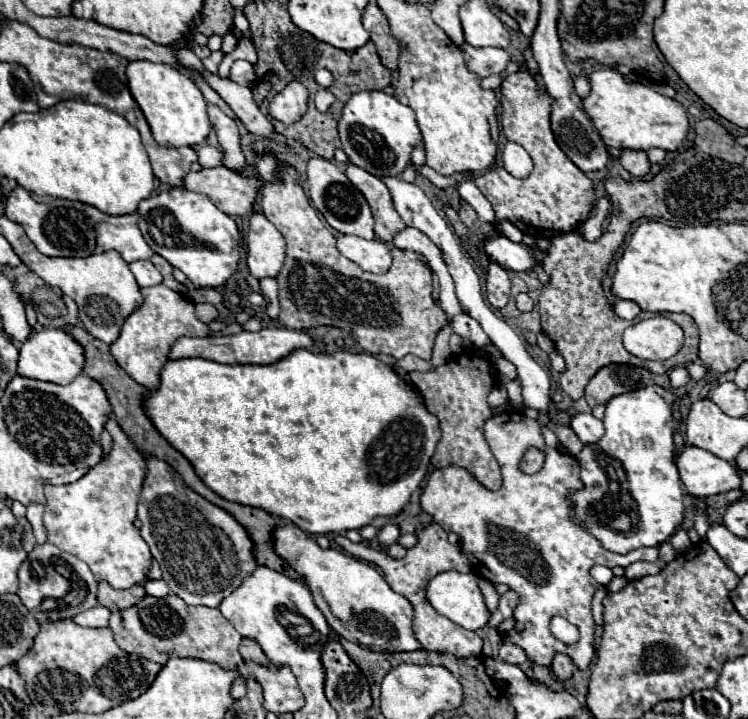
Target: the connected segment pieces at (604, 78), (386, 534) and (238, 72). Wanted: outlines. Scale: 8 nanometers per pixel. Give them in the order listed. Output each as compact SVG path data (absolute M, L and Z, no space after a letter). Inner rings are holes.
M599 69L587 75L591 93L583 101L585 113L593 119L605 145L615 149L637 149L649 151L653 147L665 151L677 151L689 133L689 119L685 107L669 99L643 83L627 81L617 69Z
M393 523L385 525L385 527L379 531L379 535L377 535L377 541L379 541L379 547L381 547L381 549L387 549L387 547L393 545L397 539L399 539L399 527L393 525Z
M237 59L231 67L231 75L229 75L235 83L241 83L245 87L253 87L257 83L257 79L253 79L253 65L243 61L243 59Z

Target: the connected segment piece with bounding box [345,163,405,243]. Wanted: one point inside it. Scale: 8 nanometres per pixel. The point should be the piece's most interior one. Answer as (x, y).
(387, 223)

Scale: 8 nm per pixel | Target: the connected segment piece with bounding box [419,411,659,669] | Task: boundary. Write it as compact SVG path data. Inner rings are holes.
M519 411L493 415L485 423L485 439L503 473L501 489L489 491L481 487L481 483L461 467L435 469L421 493L421 509L433 517L433 523L461 537L461 547L467 557L471 557L479 575L493 583L507 583L519 595L519 605L513 615L517 625L507 631L503 641L519 645L535 665L549 667L555 653L567 653L579 669L587 669L595 655L591 599L599 589L599 583L589 577L589 569L593 565L629 567L635 561L657 561L659 551L655 547L643 547L629 555L613 555L587 531L573 527L565 491L573 491L573 487L581 489L577 459L545 447L535 419L529 419ZM527 447L539 447L547 455L543 469L535 475L525 475L517 467ZM555 615L565 617L579 629L577 643L567 645L551 635L549 621Z

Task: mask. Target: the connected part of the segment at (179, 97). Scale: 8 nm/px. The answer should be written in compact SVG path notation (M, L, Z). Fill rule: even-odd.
M131 61L127 65L127 83L133 99L143 111L153 137L159 145L165 147L185 147L185 145L203 145L211 123L207 117L207 103L199 87L175 67L151 61Z

